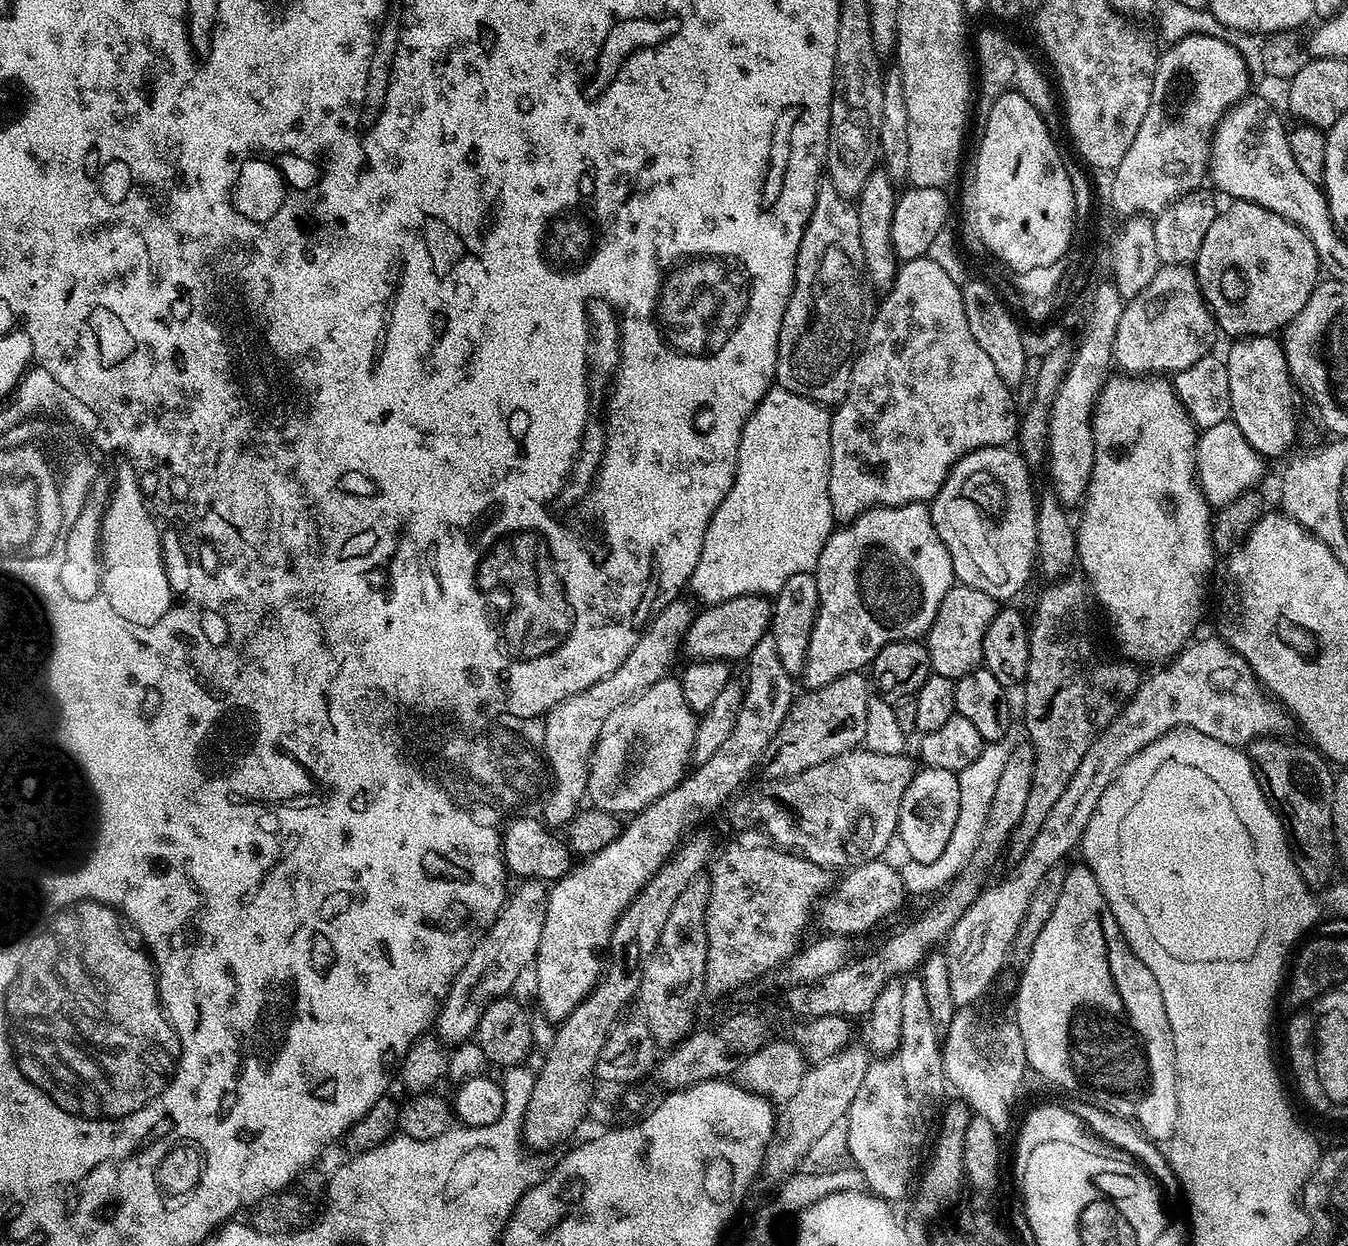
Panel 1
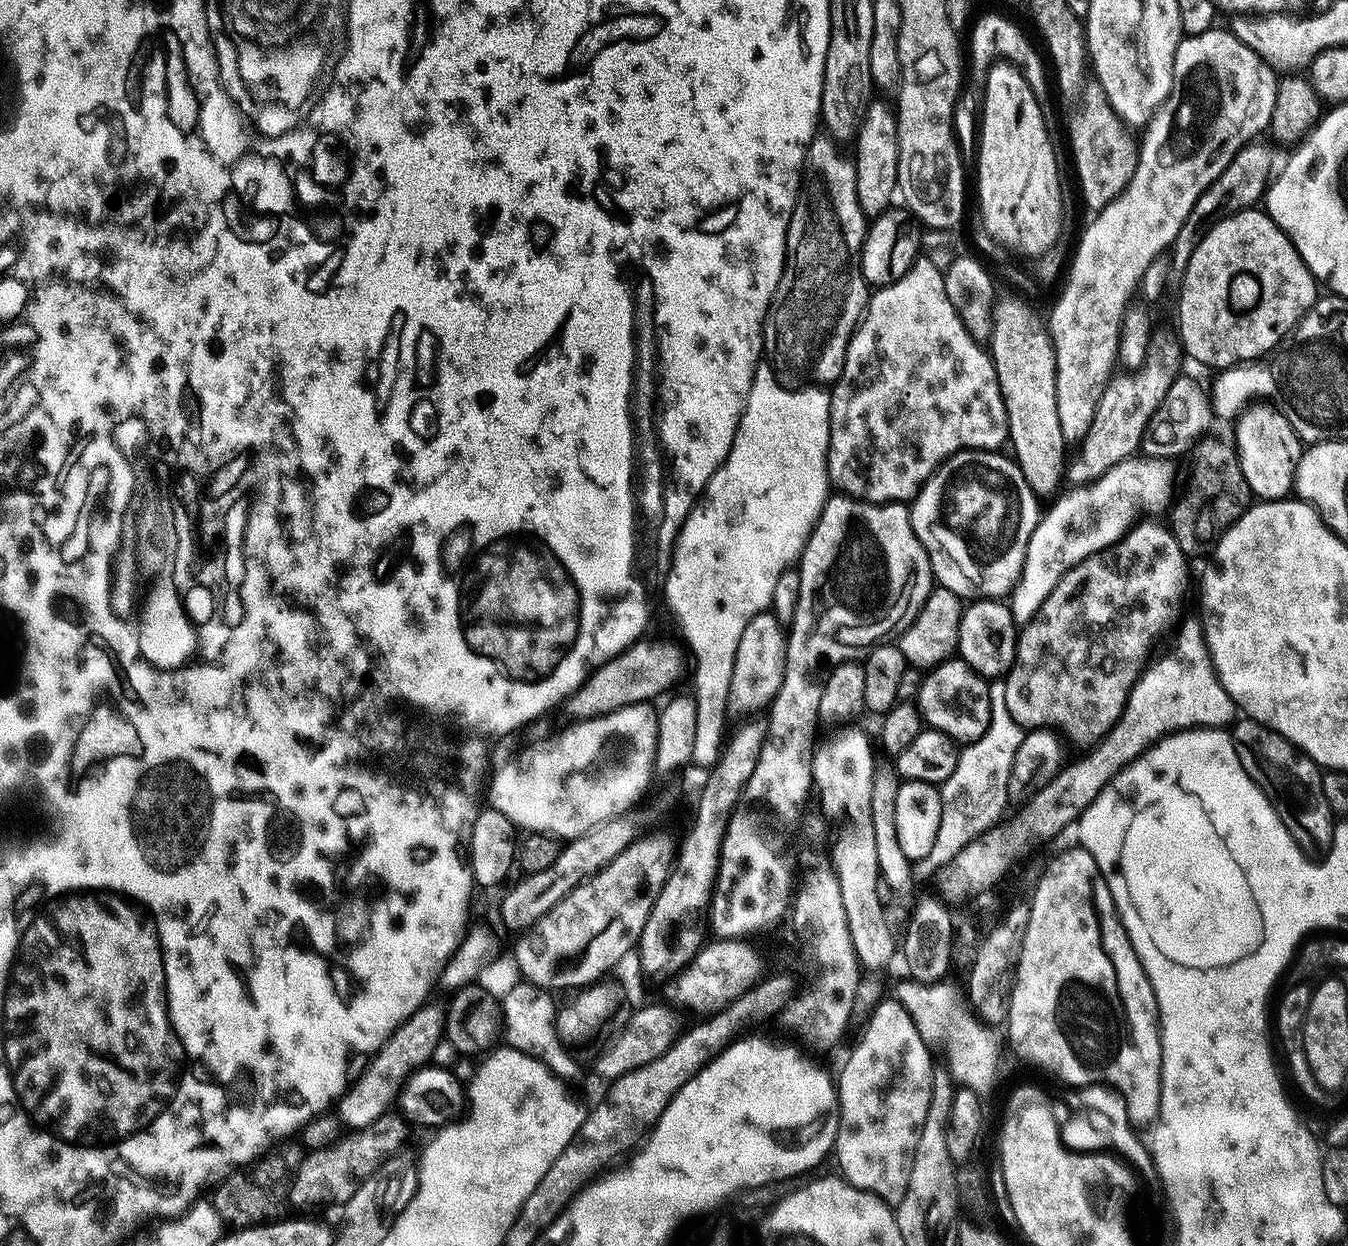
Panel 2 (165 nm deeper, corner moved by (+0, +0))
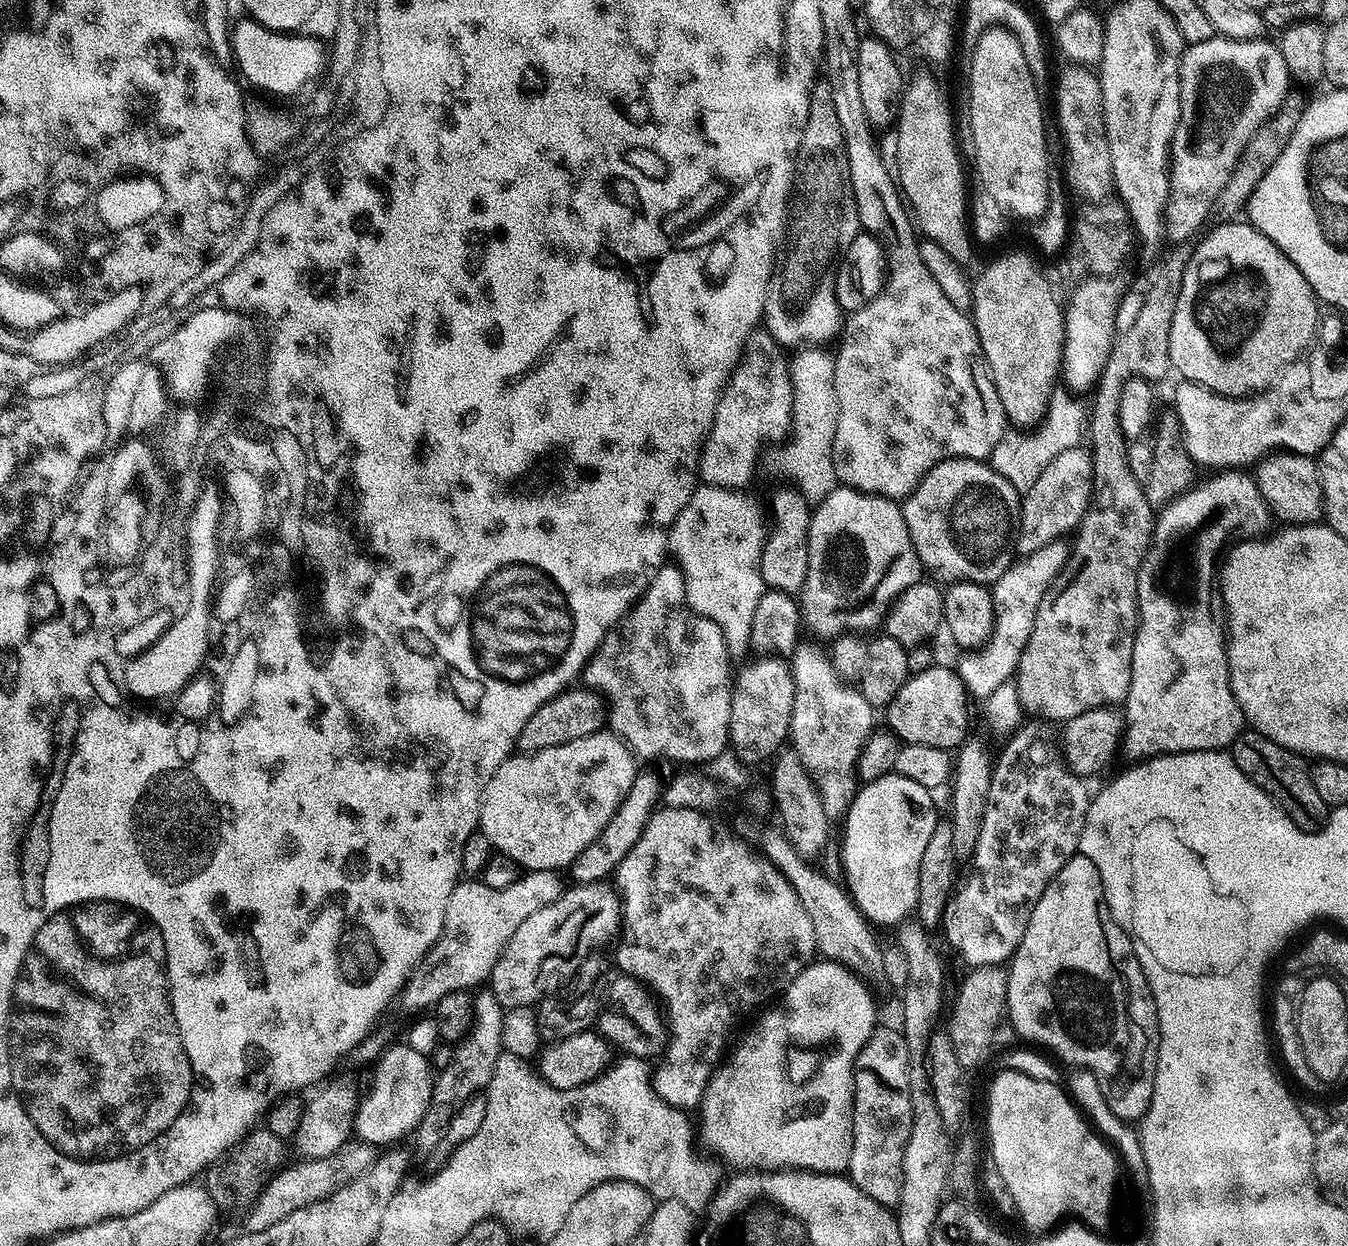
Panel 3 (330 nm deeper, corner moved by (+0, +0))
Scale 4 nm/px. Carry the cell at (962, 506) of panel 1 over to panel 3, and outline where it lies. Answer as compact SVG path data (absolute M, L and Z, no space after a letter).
M942 460L935 464L934 467L924 475L924 481L917 486L912 495L903 501L902 507L904 510L904 517L906 518L906 526L910 530L910 538L912 544L916 547L916 553L920 559L921 565L925 569L928 568L937 576L937 581L955 582L958 580L965 580L971 584L983 584L985 586L992 586L998 581L1014 561L1017 559L1017 532L1020 530L1020 508L1021 508L1022 494L1011 484L1006 478L1002 478L1002 474L998 474L998 470L992 468L991 463L982 460Z

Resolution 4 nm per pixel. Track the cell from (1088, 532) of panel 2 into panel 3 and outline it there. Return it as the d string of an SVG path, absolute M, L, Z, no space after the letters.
M1057 539L1052 544L1042 546L1025 558L1017 559L1006 574L992 586L992 601L994 602L995 626L992 636L982 649L972 650L965 656L958 671L960 680L967 688L969 695L978 698L984 692L987 696L998 686L1007 683L1016 672L1021 660L1022 650L1029 641L1030 631L1034 628L1034 618L1037 608L1046 594L1046 590L1054 582L1054 578L1064 568L1070 551L1069 545L1063 539Z

